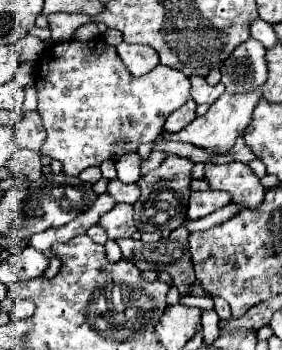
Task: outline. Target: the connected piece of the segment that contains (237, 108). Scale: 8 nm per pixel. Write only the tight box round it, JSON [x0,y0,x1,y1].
[162,90,262,154]

